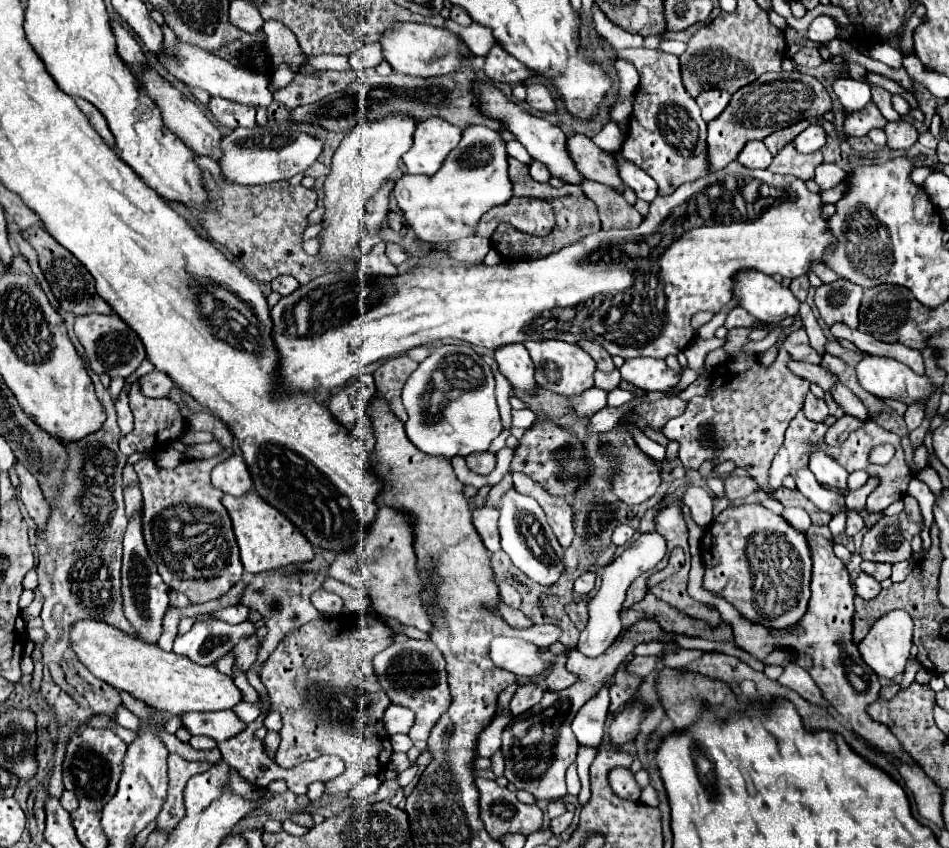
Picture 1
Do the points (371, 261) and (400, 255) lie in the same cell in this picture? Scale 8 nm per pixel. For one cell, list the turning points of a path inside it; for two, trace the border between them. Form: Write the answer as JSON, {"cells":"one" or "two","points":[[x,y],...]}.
{"cells":"two","points":[[387,243],[385,249],[386,256],[390,259],[390,262],[392,262],[392,264],[394,264],[394,266],[397,267]]}

